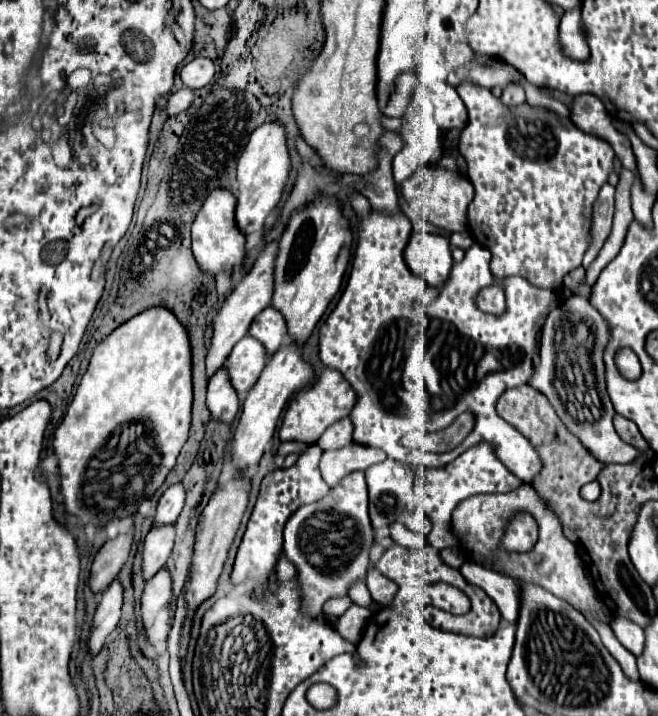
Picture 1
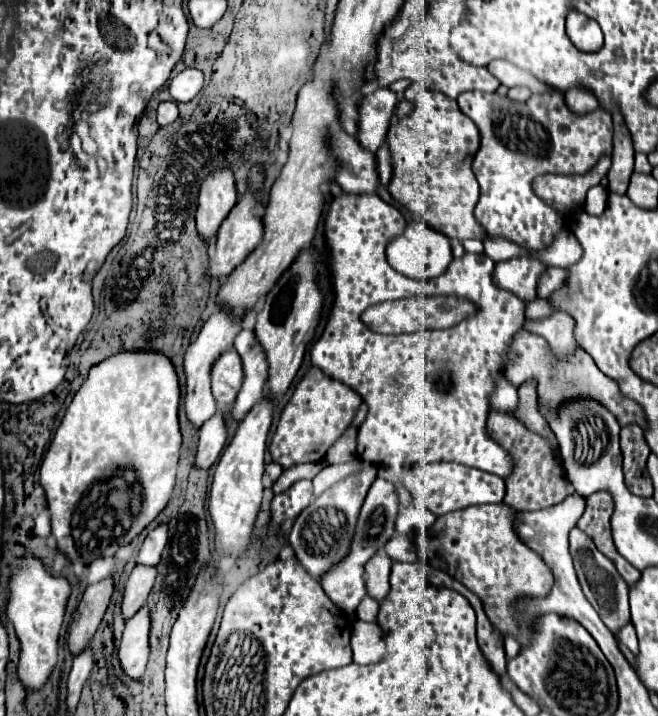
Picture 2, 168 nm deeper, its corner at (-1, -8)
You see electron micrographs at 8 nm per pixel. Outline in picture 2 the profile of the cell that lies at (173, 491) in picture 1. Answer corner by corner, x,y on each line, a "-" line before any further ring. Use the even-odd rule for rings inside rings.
166,524
158,526
156,530
152,530
146,536
146,540
144,540
144,544
142,544
140,552
138,552
138,560
136,562
142,564
142,566
156,566
160,562
162,550
164,550
166,540
168,540
166,534
168,534
168,526

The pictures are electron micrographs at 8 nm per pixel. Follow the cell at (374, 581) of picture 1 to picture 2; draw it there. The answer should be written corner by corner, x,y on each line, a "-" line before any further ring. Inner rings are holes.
382,552
372,556
366,564
366,588
368,588
368,594
376,600
386,598
386,592
390,588
388,584
390,566
392,566
392,560

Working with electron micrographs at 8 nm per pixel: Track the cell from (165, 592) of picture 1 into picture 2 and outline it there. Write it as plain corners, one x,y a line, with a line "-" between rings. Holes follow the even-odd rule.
144,608
124,626
122,642
118,646
118,662
130,680
140,680
144,674
148,662
148,630
148,612

